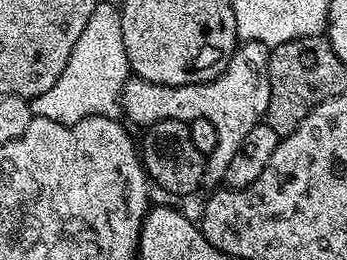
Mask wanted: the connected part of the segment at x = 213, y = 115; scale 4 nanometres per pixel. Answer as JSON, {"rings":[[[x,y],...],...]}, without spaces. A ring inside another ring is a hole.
{"rings":[[[243,41],[226,62],[224,71],[216,79],[195,85],[157,85],[131,76],[122,88],[121,112],[126,112],[127,122],[149,127],[155,121],[176,119],[189,123],[192,119],[208,119],[216,127],[216,151],[206,157],[205,184],[218,187],[225,182],[228,162],[244,143],[244,135],[252,131],[266,115],[270,84],[268,63],[270,55],[267,46],[258,41]]]}

